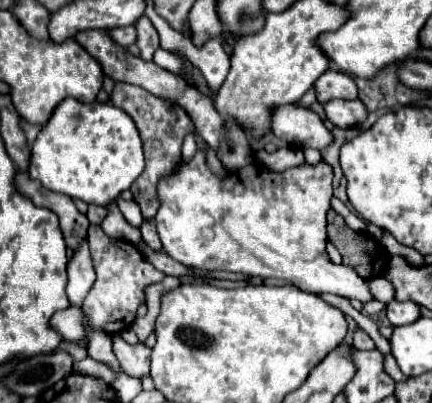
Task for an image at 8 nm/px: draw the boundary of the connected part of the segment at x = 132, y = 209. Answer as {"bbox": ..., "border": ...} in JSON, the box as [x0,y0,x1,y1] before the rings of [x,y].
{"bbox":[118,198,142,228],"border":[[[120,198],[118,208],[120,208],[120,212],[122,212],[122,216],[126,218],[128,224],[132,224],[136,228],[142,226],[142,214],[140,214],[140,208],[138,208],[138,204],[134,200],[122,200]]]}

